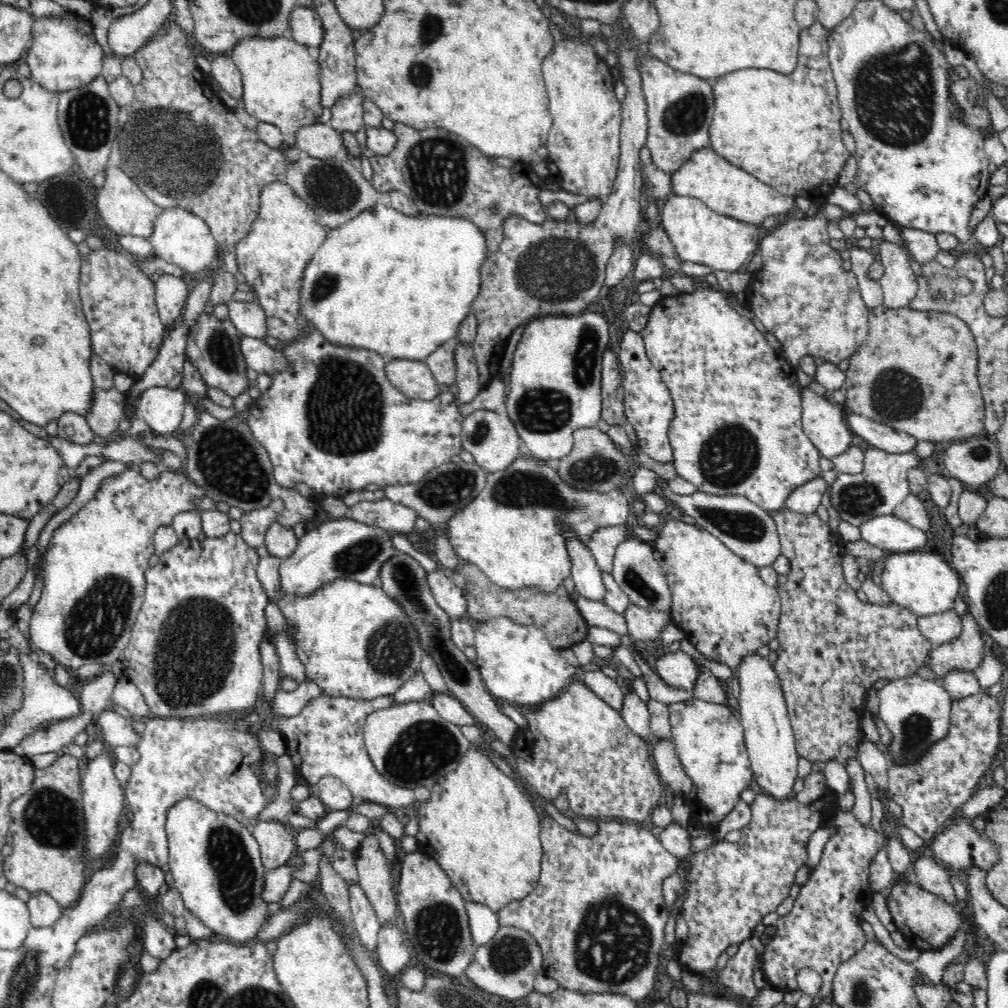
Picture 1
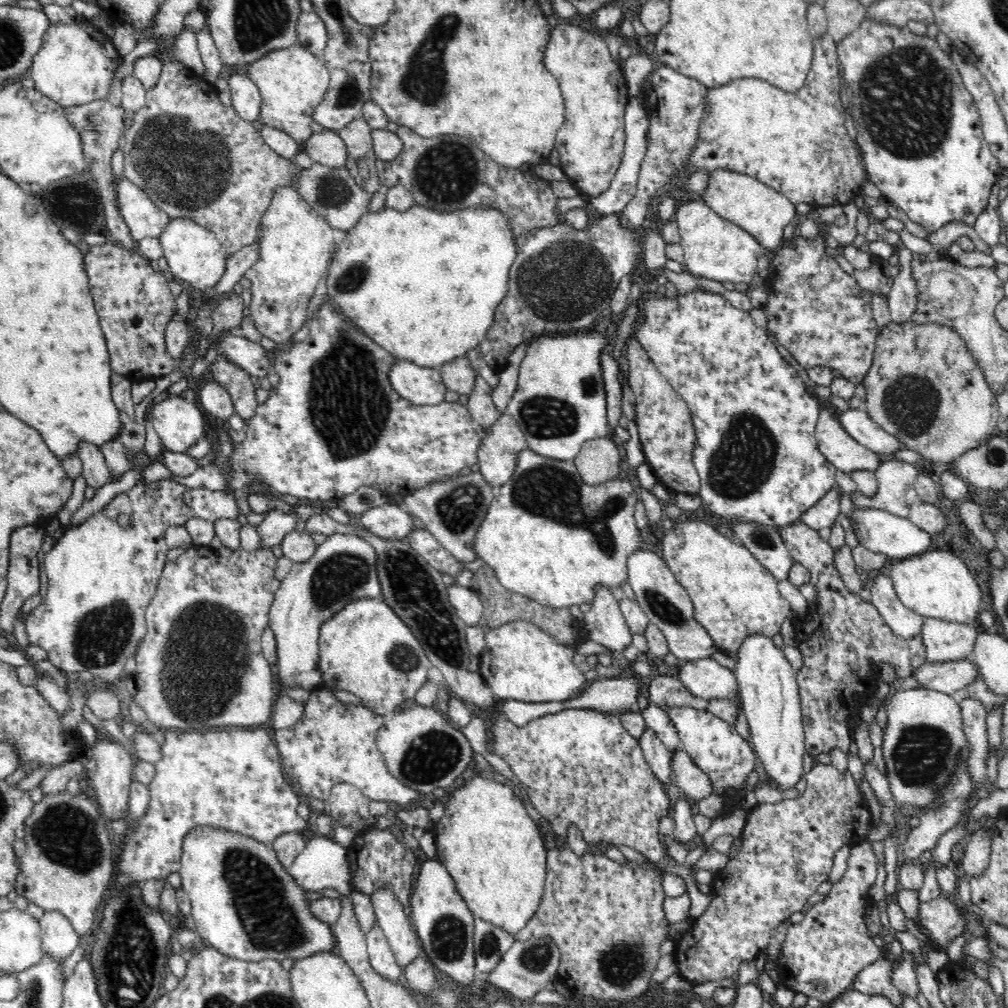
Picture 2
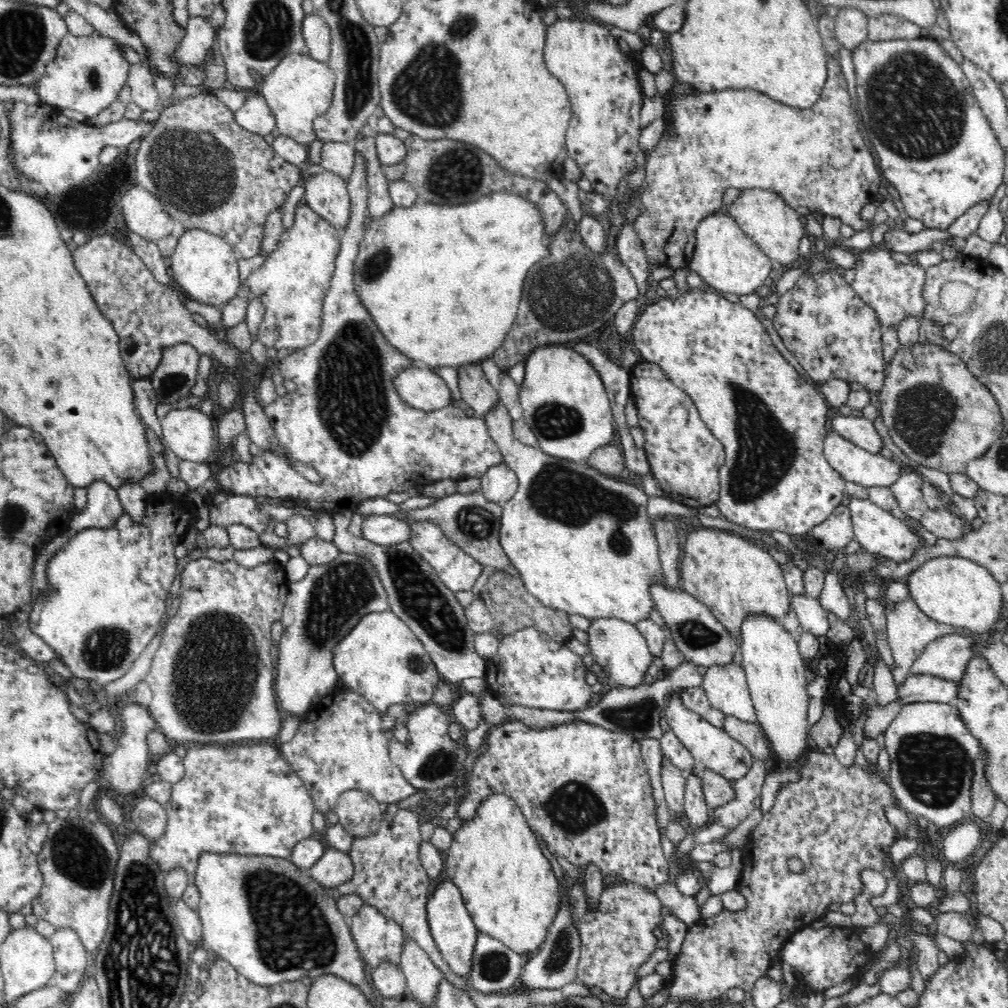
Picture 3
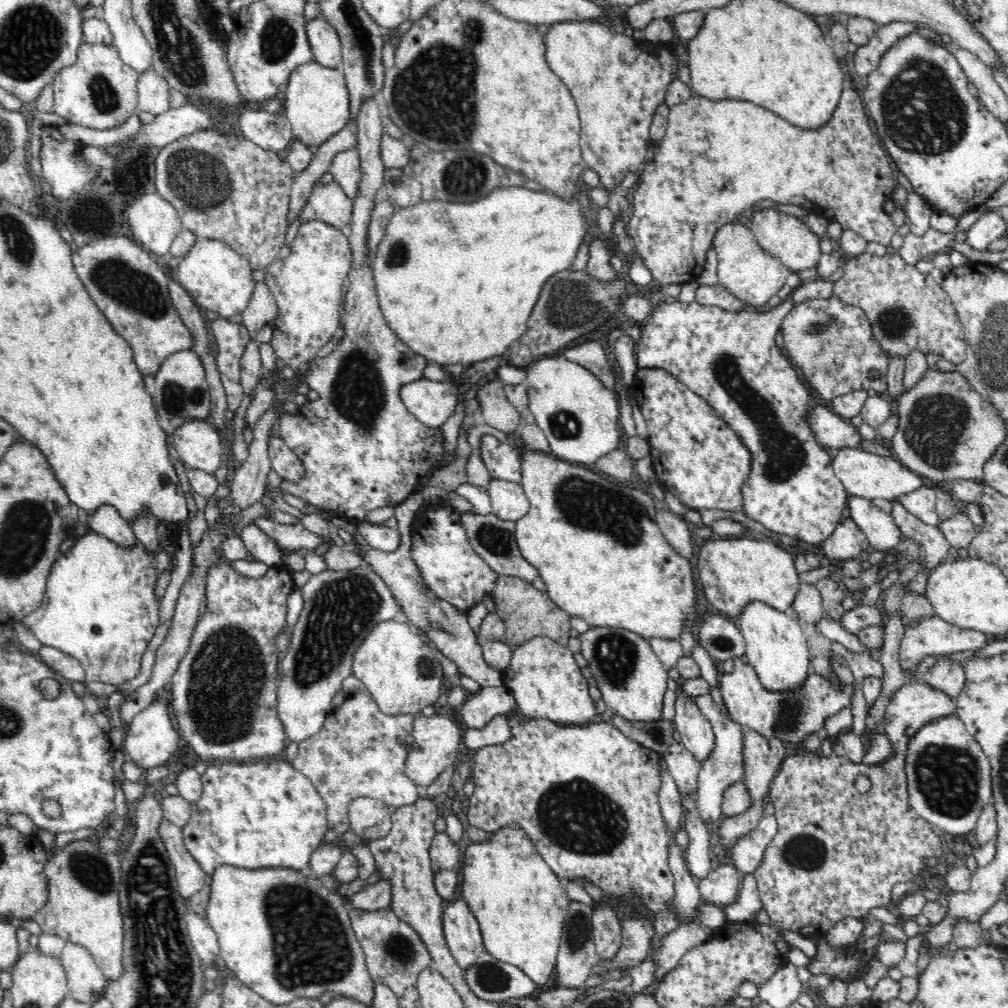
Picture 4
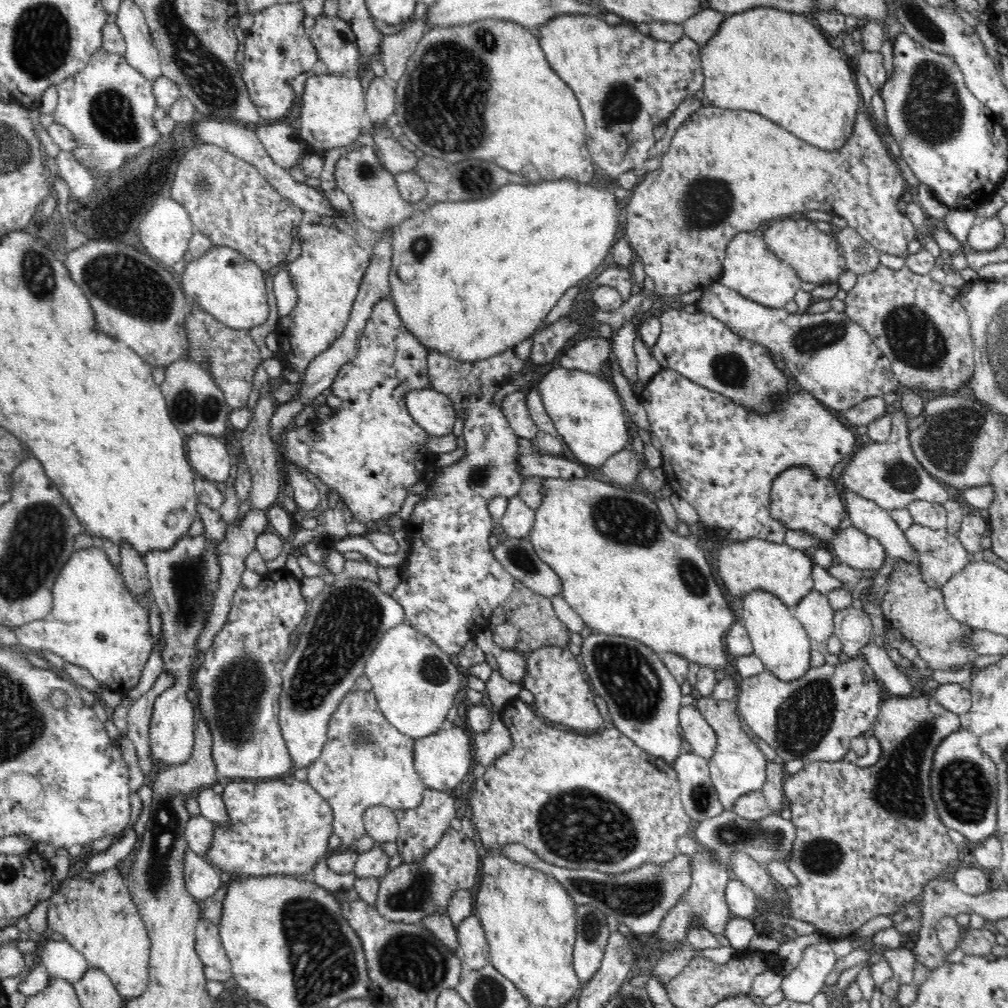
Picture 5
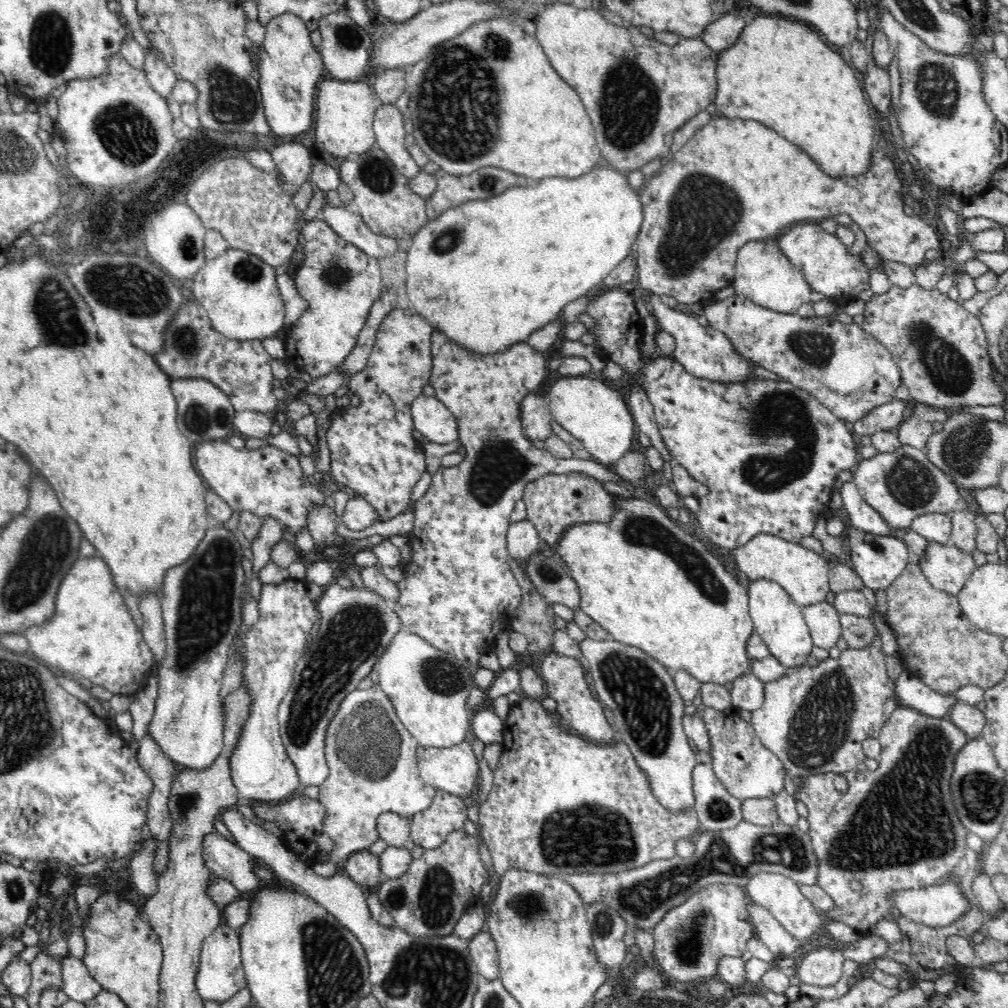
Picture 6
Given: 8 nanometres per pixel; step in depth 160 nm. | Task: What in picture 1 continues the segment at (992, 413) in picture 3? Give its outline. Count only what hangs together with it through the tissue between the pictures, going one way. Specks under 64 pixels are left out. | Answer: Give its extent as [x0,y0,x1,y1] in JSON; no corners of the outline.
[844,305,986,445]

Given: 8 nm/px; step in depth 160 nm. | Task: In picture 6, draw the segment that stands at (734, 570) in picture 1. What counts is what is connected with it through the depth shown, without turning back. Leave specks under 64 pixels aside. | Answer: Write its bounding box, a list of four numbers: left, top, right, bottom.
[733,533,831,608]

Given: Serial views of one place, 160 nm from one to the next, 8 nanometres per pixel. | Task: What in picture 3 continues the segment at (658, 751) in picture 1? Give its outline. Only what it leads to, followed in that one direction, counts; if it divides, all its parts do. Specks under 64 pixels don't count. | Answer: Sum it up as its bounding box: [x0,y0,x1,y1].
[693,765,736,810]

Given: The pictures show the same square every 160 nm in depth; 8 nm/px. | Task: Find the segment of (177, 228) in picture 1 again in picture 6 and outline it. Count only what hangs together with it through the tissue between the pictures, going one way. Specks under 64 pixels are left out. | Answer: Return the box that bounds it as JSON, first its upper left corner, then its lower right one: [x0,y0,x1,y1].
[192,248,288,341]

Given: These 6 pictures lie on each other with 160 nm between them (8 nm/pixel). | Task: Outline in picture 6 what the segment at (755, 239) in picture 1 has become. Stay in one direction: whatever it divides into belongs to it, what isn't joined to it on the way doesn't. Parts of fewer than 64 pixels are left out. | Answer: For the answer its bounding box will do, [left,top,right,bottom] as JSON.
[731,238,811,314]

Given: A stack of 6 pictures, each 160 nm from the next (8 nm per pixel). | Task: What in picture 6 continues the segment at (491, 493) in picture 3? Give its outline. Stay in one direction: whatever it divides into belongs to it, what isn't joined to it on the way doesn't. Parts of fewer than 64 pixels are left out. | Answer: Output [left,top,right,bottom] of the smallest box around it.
[507,520,543,565]

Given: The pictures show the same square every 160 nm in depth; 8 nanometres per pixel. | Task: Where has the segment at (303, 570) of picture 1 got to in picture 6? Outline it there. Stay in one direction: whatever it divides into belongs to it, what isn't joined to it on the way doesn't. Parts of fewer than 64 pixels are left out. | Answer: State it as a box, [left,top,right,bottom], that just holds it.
[277,582,404,789]

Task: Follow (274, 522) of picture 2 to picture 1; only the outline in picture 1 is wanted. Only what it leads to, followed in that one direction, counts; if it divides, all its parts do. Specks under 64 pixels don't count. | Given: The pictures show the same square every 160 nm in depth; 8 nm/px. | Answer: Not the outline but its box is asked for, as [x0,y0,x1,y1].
[239,500,284,548]

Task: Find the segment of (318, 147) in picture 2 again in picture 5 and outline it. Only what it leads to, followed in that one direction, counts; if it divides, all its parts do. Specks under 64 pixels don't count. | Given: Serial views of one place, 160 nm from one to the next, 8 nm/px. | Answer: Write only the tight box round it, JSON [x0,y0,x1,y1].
[334,145,416,232]

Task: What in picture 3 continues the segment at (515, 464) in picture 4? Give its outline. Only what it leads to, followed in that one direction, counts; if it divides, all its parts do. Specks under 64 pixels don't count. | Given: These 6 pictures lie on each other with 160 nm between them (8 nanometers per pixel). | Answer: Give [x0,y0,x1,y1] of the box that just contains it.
[214,155,504,516]

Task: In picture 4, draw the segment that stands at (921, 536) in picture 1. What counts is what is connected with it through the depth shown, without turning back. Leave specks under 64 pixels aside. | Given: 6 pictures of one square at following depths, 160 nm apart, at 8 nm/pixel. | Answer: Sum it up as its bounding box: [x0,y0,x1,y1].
[847,496,904,553]

